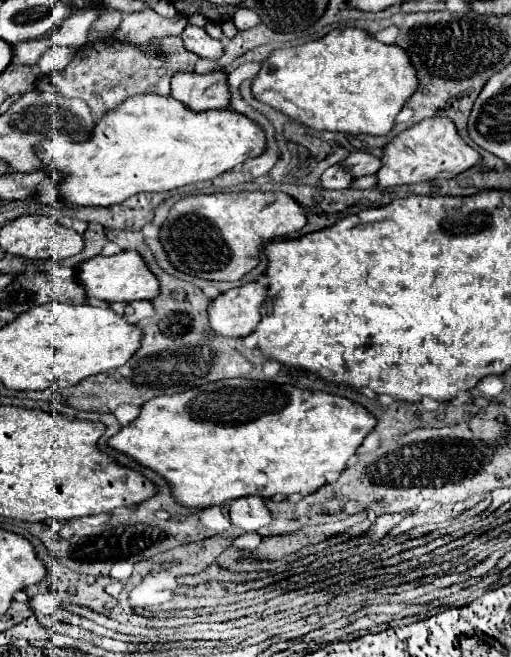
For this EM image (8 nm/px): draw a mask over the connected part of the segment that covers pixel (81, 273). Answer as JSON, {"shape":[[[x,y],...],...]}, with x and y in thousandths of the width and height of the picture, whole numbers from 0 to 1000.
{"shape":[[[243,381],[223,390],[184,390],[153,402],[149,426],[164,432],[172,454],[192,454],[211,463],[219,460],[258,460],[258,457],[297,457],[309,451],[309,423],[290,411],[278,390],[258,381]]]}

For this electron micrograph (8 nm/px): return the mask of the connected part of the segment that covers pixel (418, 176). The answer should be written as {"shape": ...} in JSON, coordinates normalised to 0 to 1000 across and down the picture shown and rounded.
{"shape":[[[853,177],[853,180],[834,180],[802,192],[798,198],[783,201],[779,207],[771,207],[771,213],[751,222],[751,234],[744,247],[748,247],[744,262],[736,262],[740,283],[763,286],[787,280],[838,277],[849,271],[888,271],[892,265],[935,250],[939,234],[900,210],[885,183],[869,177],[861,180]]]}

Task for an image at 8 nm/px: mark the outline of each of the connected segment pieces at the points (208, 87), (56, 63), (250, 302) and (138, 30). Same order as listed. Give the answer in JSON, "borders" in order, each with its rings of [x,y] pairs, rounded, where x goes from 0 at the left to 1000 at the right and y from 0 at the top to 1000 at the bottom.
{"borders":[[[[423,107],[419,113],[348,110],[344,116],[337,116],[333,146],[380,170],[442,164],[450,155],[446,125],[434,107]]],[[[102,70],[94,73],[82,88],[78,88],[78,107],[90,113],[90,116],[102,116],[117,107],[125,107],[133,100],[133,94],[141,91],[145,79],[137,73],[117,73],[117,70]]],[[[489,429],[411,457],[407,490],[415,505],[442,514],[485,511],[509,490],[509,463],[521,454],[517,438],[509,429]]],[[[282,12],[274,18],[258,18],[243,24],[235,43],[227,46],[227,58],[282,73],[282,67],[290,67],[297,58],[321,58],[329,52],[352,55],[364,37],[368,33],[356,21],[341,27],[317,27],[297,12]]]]}

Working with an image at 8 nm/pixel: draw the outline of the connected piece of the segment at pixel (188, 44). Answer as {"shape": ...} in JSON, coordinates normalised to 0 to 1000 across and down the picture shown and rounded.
{"shape":[[[368,37],[360,43],[356,64],[360,64],[364,76],[372,76],[372,79],[395,85],[395,88],[427,91],[438,82],[438,73],[434,73],[431,61],[411,58],[399,43],[387,43],[387,40],[376,40],[376,37]]]}

